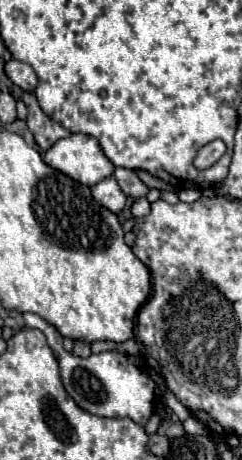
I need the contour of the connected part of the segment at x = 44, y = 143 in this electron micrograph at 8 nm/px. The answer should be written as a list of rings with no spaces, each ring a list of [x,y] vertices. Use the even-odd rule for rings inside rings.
[[[25,92],[25,94],[21,94],[21,100],[25,102],[25,106],[27,106],[27,110],[29,110],[29,114],[27,114],[27,126],[29,126],[29,130],[33,132],[35,142],[37,142],[37,146],[39,146],[41,150],[51,148],[57,140],[69,136],[69,132],[67,132],[61,124],[55,122],[55,126],[53,126],[53,120],[51,120],[51,118],[41,110],[41,106],[37,104],[35,94]]]

